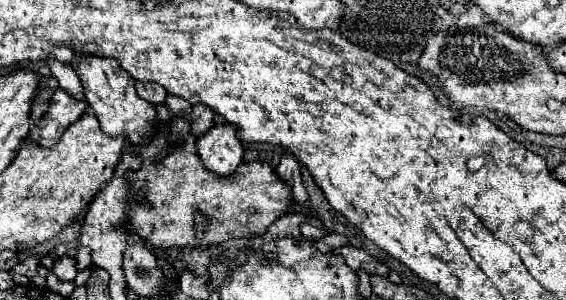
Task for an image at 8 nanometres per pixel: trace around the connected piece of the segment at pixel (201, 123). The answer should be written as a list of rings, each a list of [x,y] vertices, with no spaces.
[[[196,103],[192,105],[192,113],[190,113],[190,123],[192,123],[192,135],[200,137],[204,135],[212,125],[214,125],[214,111],[210,111],[210,107]]]

